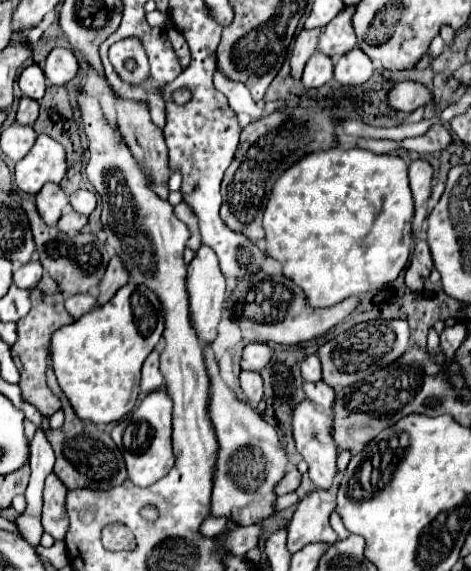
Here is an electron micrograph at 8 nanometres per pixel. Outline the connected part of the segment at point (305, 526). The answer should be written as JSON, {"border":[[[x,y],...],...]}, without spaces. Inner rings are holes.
{"border":[[[318,489],[310,491],[296,507],[288,527],[288,551],[294,553],[300,547],[316,541],[336,543],[338,535],[330,527],[330,513],[336,507],[324,505]]]}

